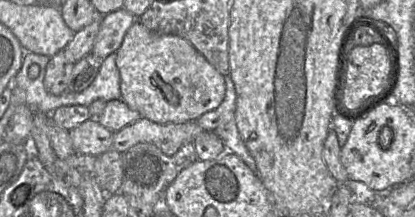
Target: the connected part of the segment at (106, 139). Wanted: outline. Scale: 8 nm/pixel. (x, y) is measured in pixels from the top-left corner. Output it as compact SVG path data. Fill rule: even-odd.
M90 118L70 133L75 154L99 156L111 150L115 132Z

